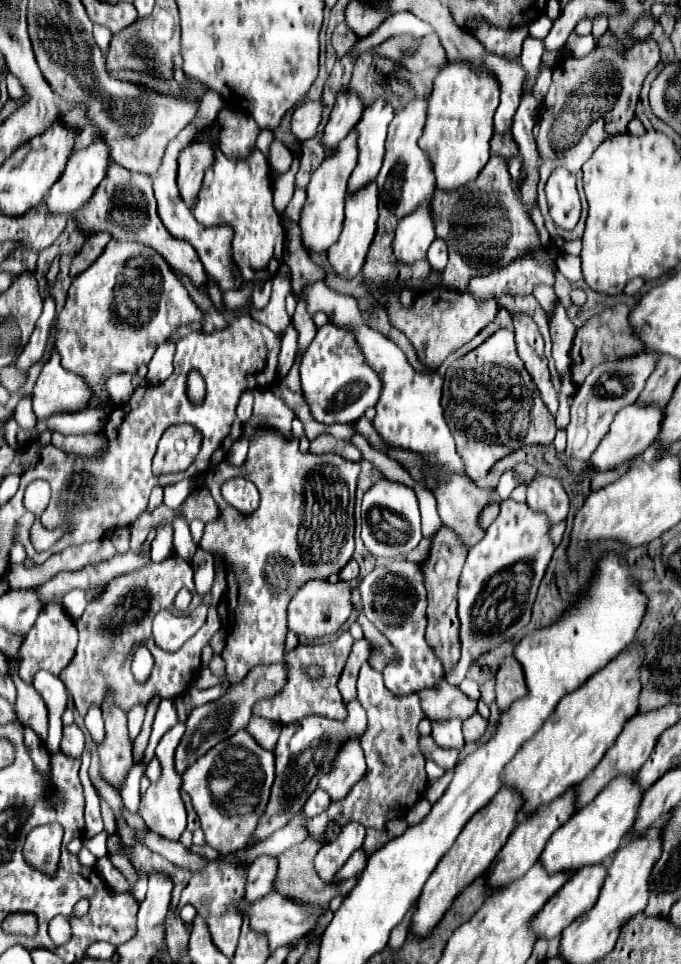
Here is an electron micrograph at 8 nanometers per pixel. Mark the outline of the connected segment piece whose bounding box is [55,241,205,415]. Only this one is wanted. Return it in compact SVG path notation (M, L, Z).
M111 241L103 255L81 275L77 275L67 291L65 307L57 319L57 333L55 333L55 347L61 355L63 369L77 373L87 383L91 391L91 399L105 407L109 415L111 397L105 389L105 381L115 373L137 373L139 365L147 365L157 351L157 347L167 341L177 327L203 321L203 311L191 301L187 289L173 273L173 269L153 251L151 247L141 247L141 243L117 243Z

